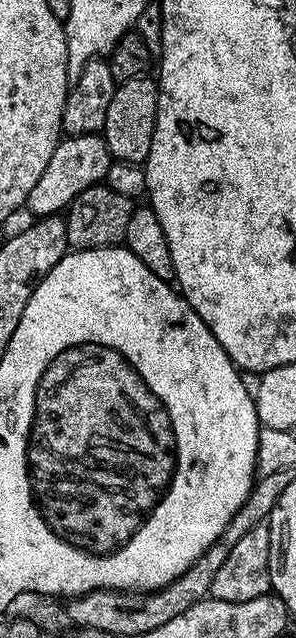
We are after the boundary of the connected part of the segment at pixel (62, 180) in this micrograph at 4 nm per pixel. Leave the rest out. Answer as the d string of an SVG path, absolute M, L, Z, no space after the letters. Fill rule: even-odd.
M103 134L70 135L61 138L53 155L50 156L46 170L42 172L42 177L38 177L34 189L30 189L26 211L29 211L32 217L60 215L71 205L74 197L78 197L78 193L104 183L106 173L113 161Z

